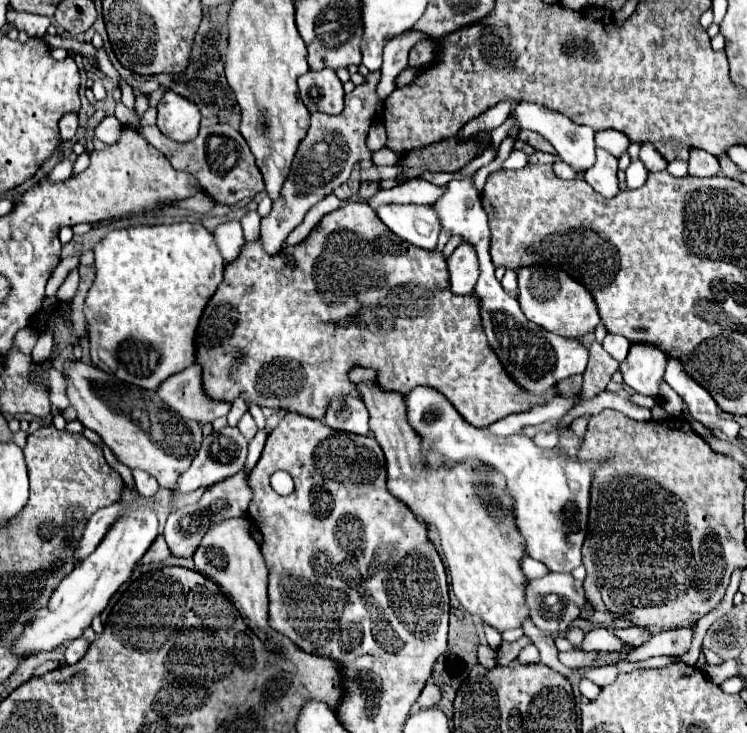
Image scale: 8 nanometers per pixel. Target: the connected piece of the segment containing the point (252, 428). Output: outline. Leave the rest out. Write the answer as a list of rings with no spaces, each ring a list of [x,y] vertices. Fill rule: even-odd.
[[[244,413],[242,415],[242,419],[238,421],[238,429],[240,429],[240,433],[248,439],[248,441],[252,441],[254,439],[254,435],[256,435],[256,423],[254,423],[254,419],[252,419],[252,415],[250,413]]]

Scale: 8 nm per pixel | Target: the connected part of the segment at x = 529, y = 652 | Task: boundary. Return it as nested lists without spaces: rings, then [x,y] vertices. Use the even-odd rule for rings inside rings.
[[[529,644],[518,655],[520,663],[538,663],[538,649],[533,644]]]

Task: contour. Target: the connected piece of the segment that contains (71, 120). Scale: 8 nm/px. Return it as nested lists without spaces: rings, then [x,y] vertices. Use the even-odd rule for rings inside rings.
[[[72,113],[64,115],[60,119],[60,141],[62,143],[64,141],[70,141],[74,137],[74,133],[76,133],[76,127],[78,127],[78,117],[72,115]]]

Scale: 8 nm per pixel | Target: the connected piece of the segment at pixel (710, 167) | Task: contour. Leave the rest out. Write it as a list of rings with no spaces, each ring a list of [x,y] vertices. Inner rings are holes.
[[[692,149],[690,151],[690,175],[698,175],[698,177],[714,177],[718,175],[720,167],[718,167],[718,159],[706,151],[700,149]]]

